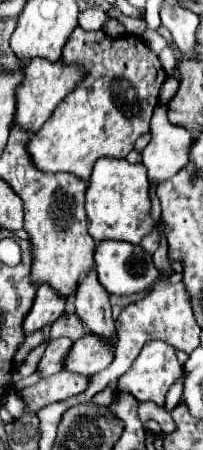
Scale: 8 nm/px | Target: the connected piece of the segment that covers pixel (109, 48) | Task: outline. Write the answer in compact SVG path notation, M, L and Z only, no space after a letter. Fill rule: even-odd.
M75 27L71 39L67 39L67 47L63 47L63 59L75 61L75 51L79 61L89 67L87 79L55 109L49 121L31 137L27 151L33 157L33 163L47 173L69 171L81 177L83 181L89 179L91 169L99 157L127 157L129 151L135 147L135 139L149 131L149 119L157 105L159 89L167 79L157 55L143 43L141 37L135 35L121 35L109 37L105 31L83 31Z

